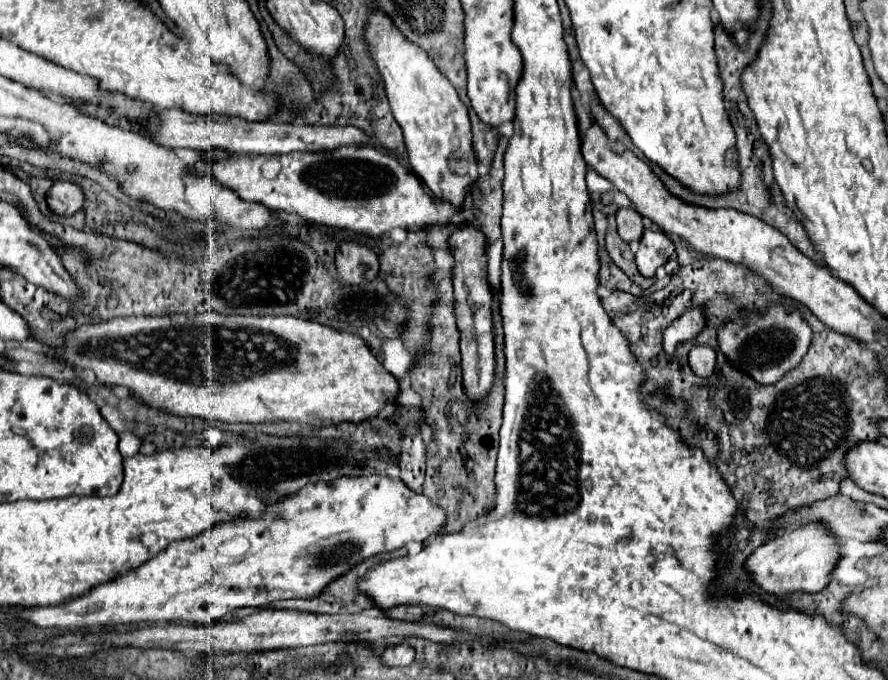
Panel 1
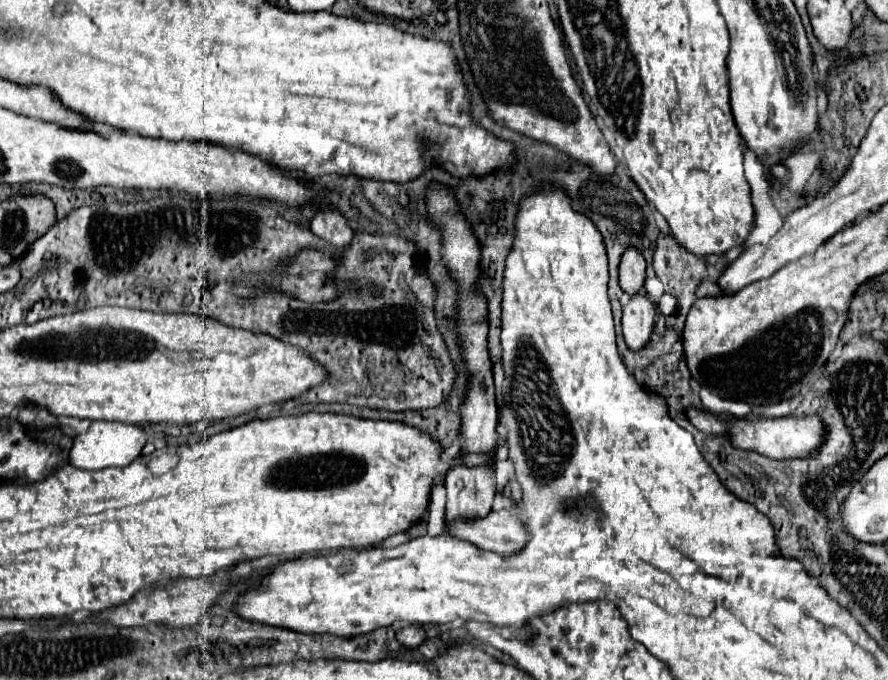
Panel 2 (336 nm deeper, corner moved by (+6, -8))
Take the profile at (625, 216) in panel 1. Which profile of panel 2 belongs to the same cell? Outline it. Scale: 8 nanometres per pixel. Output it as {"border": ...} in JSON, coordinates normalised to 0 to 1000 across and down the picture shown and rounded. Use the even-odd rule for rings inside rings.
{"border":[[[707,363],[698,384],[698,425],[707,434],[723,428],[727,410],[727,384],[716,363]]]}

